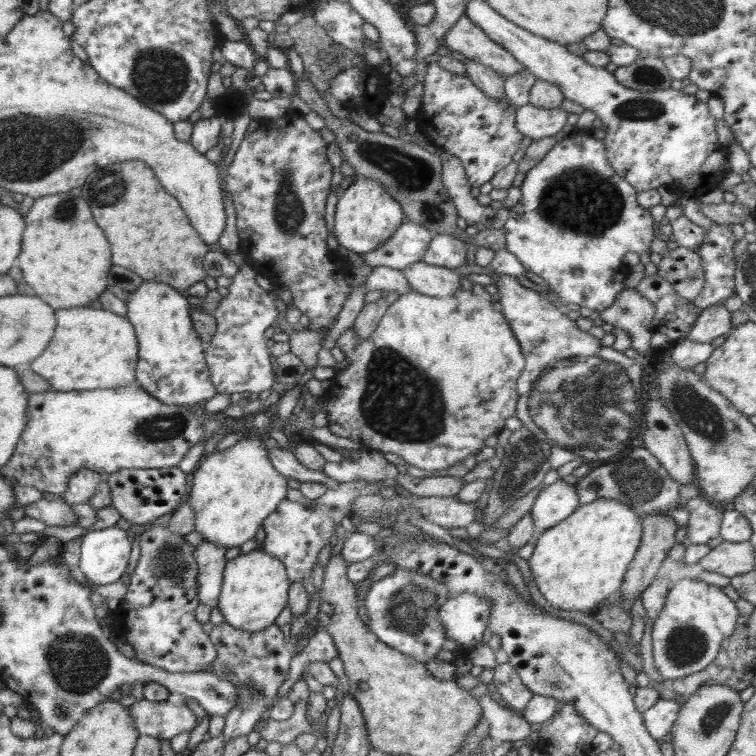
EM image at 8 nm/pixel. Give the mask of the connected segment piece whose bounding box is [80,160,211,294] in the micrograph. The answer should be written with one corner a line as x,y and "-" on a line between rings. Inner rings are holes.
127,160
96,170
88,176
80,190
80,196
88,202
94,220
112,246
114,264
136,272
143,280
165,282
184,294
190,286
207,276
203,258
210,246
192,228
178,200
164,190
154,171
145,162

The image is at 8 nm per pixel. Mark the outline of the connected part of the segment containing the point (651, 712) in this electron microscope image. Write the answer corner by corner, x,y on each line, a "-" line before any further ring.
658,699
646,712
642,713
642,719
646,730
652,738
661,742
662,736
666,736
680,712
680,705
676,700

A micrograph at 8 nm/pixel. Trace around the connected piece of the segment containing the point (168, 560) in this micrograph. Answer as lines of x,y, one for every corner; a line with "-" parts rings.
167,525
140,528
138,540
140,544
140,558
134,574
128,584
128,591
124,599
113,612
112,627
120,628
126,642
132,645
136,658
144,664
152,665
171,673
191,673
206,671
207,666
217,657
215,646
209,635
202,630
201,622
195,617
196,607
199,605
198,563
194,553
197,546
184,540
186,534
173,532

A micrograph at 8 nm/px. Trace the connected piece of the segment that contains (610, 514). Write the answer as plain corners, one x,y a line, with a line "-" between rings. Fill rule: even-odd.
597,499
590,504
580,505
579,508
565,521
558,523
545,531
534,542
534,551
528,562
534,582
540,594
560,610
585,610
595,609
605,599
613,595
622,587
624,576
628,574
630,562
634,558
641,541
642,519
634,513
632,507
613,499

